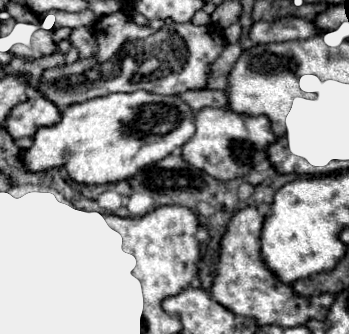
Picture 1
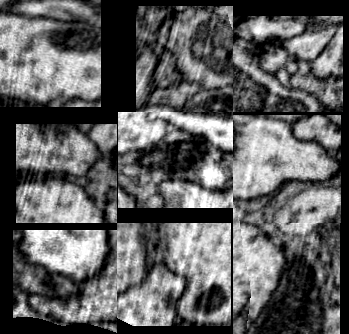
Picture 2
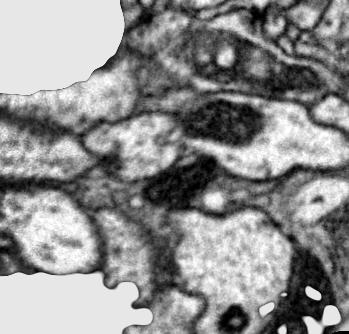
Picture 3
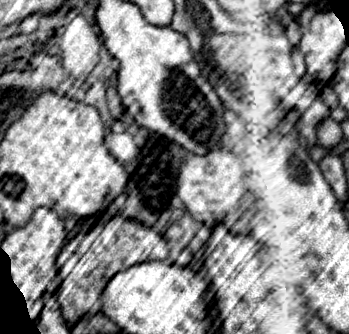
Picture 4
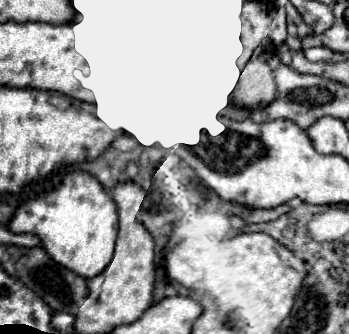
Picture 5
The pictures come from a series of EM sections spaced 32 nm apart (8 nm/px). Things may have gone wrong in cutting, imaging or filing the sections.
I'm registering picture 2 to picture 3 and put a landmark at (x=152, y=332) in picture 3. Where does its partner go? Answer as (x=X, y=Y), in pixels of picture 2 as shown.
(x=147, y=315)

